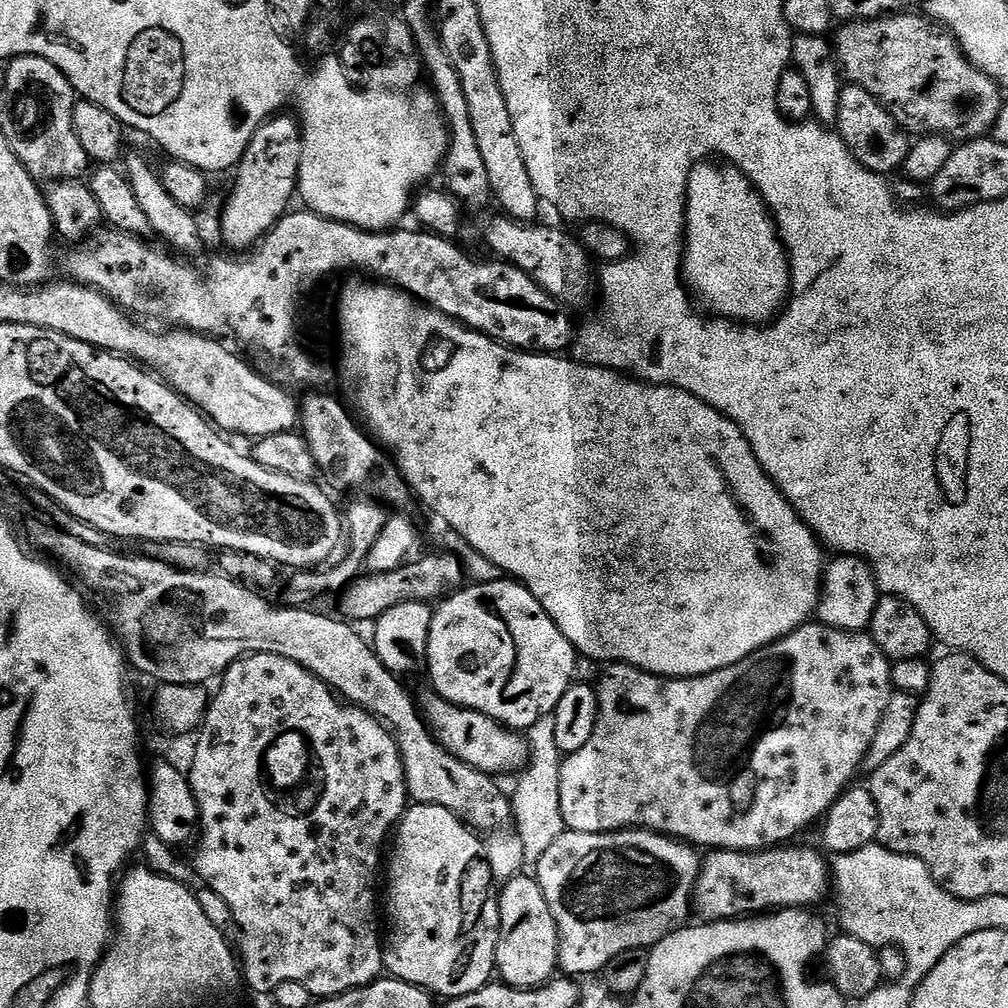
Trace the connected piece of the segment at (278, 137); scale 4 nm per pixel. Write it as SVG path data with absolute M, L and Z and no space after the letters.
M277 114L257 126L239 164L234 169L236 177L232 180L232 193L224 204L224 213L220 216L220 236L223 242L234 252L249 251L263 240L266 233L289 211L292 196L297 195L296 179L302 160L302 140L300 121L292 114Z

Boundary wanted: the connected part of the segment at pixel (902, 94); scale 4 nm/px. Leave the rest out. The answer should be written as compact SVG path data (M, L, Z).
M908 15L841 23L834 51L843 79L874 94L909 133L947 136L953 142L987 137L1000 113L1000 85L970 63L947 28L923 15Z

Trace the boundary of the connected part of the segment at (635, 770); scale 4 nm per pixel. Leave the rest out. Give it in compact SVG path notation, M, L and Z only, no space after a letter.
M809 622L802 625L798 630L794 630L789 636L784 636L780 640L774 641L770 646L742 658L742 662L734 662L734 666L726 666L717 672L711 672L705 676L686 676L683 678L668 678L653 676L650 672L643 672L641 668L631 668L629 664L613 663L612 668L598 683L598 695L600 698L600 713L596 719L596 729L590 734L590 740L582 750L567 753L563 757L561 766L561 781L559 783L559 797L561 799L561 812L564 819L565 829L569 832L585 832L586 834L598 834L599 832L618 832L621 830L651 830L659 832L665 836L673 837L681 842L687 842L693 846L699 846L704 850L731 850L734 852L754 852L757 850L767 850L773 846L783 845L785 842L792 842L796 835L803 828L808 828L812 823L819 821L830 810L830 806L838 797L853 783L856 771L861 771L864 763L864 755L870 750L870 742L878 730L878 722L882 718L882 710L888 701L889 692L893 691L892 686L892 664L887 656L878 650L878 646L873 642L871 635L867 631L843 632L841 628L827 628L825 624L819 622Z

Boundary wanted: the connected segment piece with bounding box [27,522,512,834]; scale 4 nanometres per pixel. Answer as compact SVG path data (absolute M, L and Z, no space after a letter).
M44 523L29 526L27 543L32 543L31 547L37 553L51 558L57 565L67 569L89 593L92 591L94 595L112 603L112 616L117 624L114 636L131 667L133 664L138 671L153 676L160 684L204 686L208 684L207 680L215 681L223 677L224 671L235 660L243 660L245 656L258 652L265 652L267 656L280 656L311 672L317 680L327 684L337 697L343 698L353 708L369 712L391 732L404 764L404 781L408 784L409 797L415 803L442 806L453 812L469 828L484 834L503 829L512 820L509 797L506 792L504 796L503 790L496 785L497 781L487 772L474 770L470 765L454 758L432 737L417 701L415 704L411 694L400 685L403 684L401 677L382 666L375 648L352 629L355 627L347 619L335 620L332 616L323 616L322 613L311 612L308 608L275 608L274 605L267 604L260 597L263 595L257 594L251 587L215 571L181 572L159 558L150 560L146 556L123 556L120 552L112 552L111 547L99 548L90 546L79 538L70 538L70 534L66 534L55 524Z

